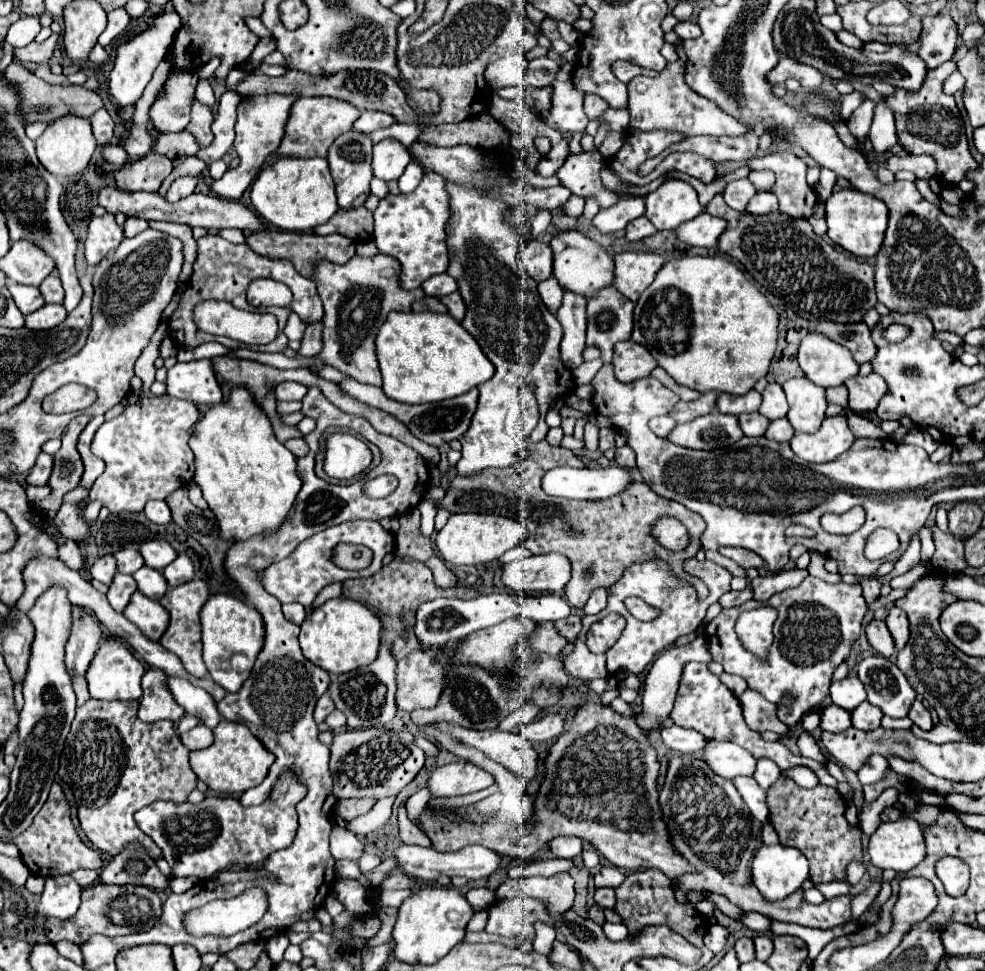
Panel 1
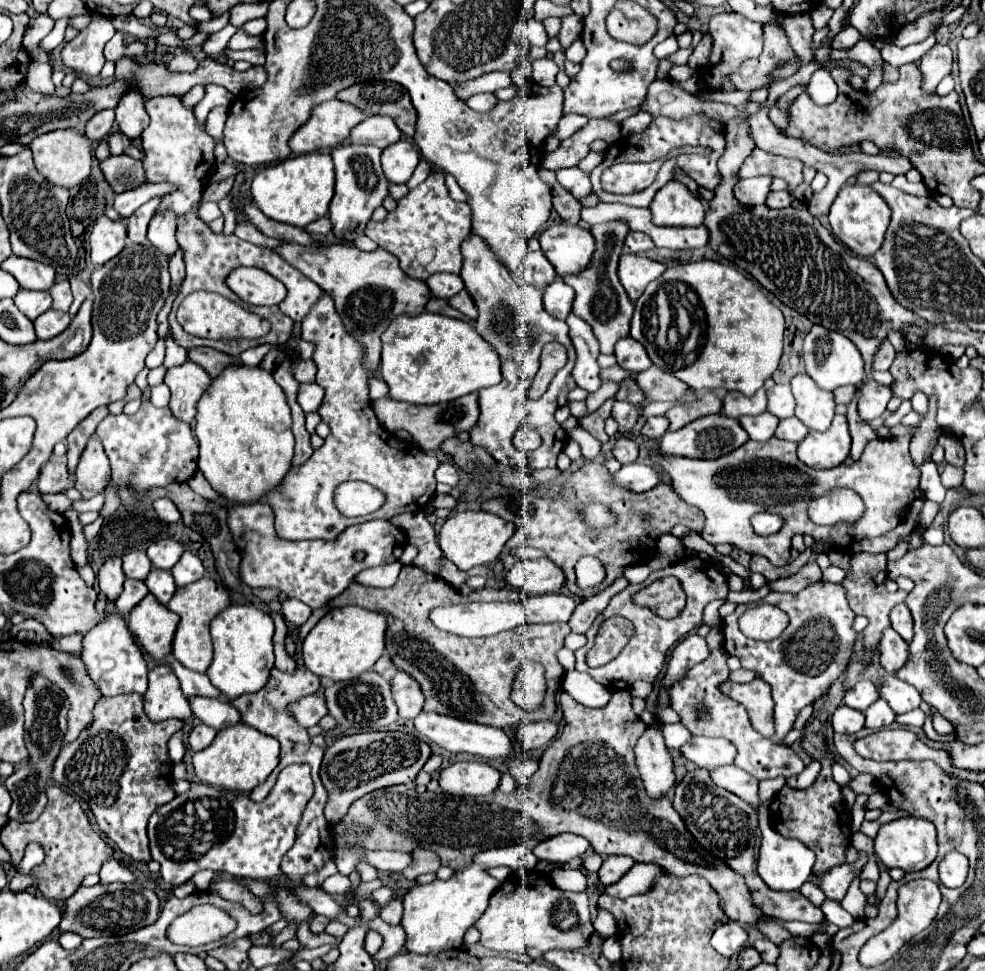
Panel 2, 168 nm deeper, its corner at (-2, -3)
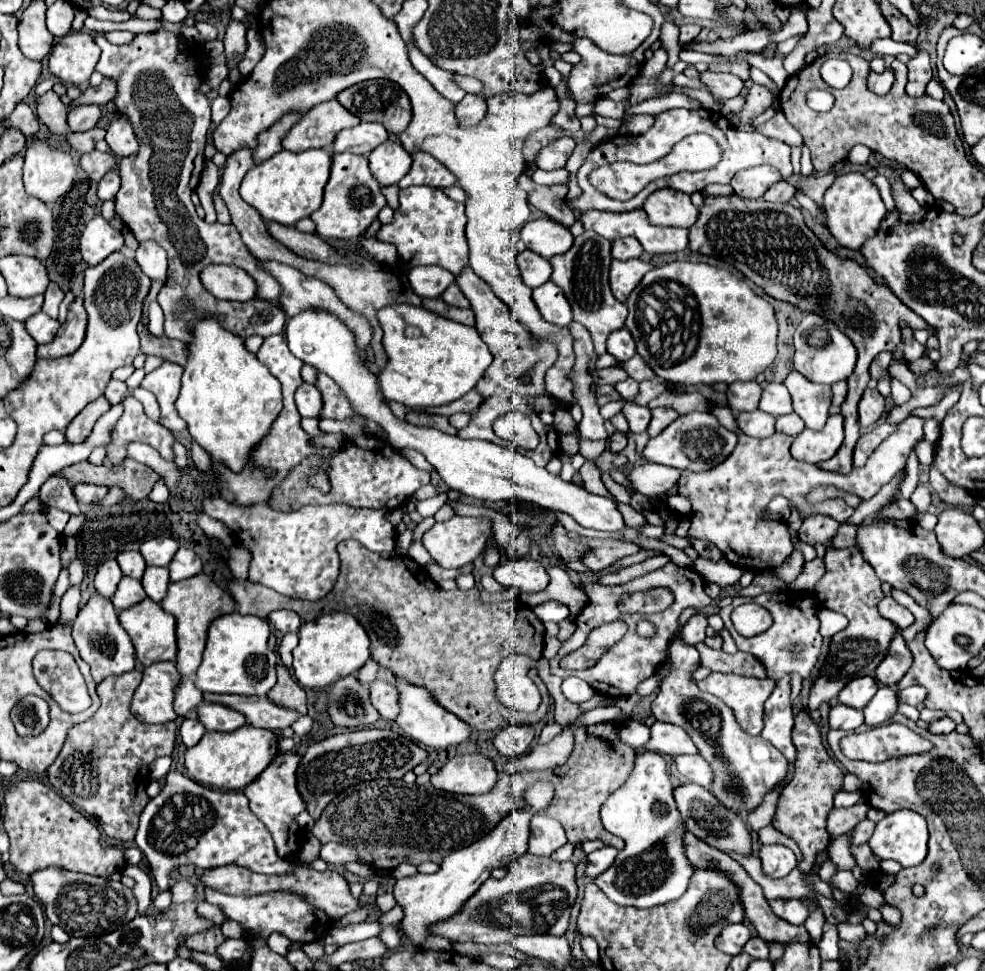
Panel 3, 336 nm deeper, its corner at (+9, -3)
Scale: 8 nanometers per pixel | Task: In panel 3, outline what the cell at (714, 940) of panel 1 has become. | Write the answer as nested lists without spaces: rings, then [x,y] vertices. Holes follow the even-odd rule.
[[[744,923],[726,925],[720,931],[720,937],[716,937],[716,947],[728,955],[738,955],[744,947],[744,943],[750,939],[750,931]]]

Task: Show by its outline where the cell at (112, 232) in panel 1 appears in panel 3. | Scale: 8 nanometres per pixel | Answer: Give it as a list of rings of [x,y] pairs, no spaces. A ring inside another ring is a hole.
[[[96,215],[86,223],[86,229],[80,237],[80,253],[88,265],[98,265],[110,253],[124,247],[122,233],[114,229],[102,215]]]

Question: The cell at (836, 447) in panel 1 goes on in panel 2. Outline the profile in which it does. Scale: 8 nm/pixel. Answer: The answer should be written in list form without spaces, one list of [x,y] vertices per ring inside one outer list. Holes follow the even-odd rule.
[[[835,415],[825,433],[809,431],[809,435],[797,447],[797,457],[813,469],[831,469],[849,457],[849,449],[851,435],[847,429],[847,417]]]

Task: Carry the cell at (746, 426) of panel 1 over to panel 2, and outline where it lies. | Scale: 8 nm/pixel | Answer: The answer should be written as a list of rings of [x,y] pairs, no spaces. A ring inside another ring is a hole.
[[[761,413],[757,417],[739,417],[741,427],[749,433],[753,441],[767,441],[775,435],[775,429],[779,425],[779,419],[771,413]]]

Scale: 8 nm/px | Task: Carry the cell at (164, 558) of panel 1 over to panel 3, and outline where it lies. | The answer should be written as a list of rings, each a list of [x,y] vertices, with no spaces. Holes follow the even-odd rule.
[[[154,537],[150,541],[144,541],[140,545],[140,553],[146,561],[146,565],[158,565],[158,567],[166,567],[172,557],[178,551],[178,541],[170,539],[170,537]]]

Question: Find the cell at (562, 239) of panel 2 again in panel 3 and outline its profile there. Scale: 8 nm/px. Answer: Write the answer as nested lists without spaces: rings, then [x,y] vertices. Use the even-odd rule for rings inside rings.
[[[548,217],[528,221],[528,225],[524,225],[520,231],[520,239],[526,243],[530,251],[540,253],[546,259],[566,253],[574,241],[568,227],[558,225]]]

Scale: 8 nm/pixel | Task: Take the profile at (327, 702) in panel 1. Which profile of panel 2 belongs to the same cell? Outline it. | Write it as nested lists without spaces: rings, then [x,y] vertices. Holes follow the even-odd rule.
[[[313,693],[313,695],[307,695],[307,697],[301,697],[299,701],[287,705],[287,711],[289,715],[305,729],[313,727],[319,723],[321,717],[327,715],[327,707],[325,707],[325,697]]]

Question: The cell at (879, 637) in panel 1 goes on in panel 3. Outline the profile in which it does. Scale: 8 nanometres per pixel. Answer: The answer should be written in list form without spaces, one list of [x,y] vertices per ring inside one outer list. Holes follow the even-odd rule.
[[[896,633],[896,637],[892,637],[892,641],[890,641],[884,661],[876,667],[874,673],[876,673],[878,681],[892,687],[892,685],[896,685],[896,681],[900,681],[904,677],[904,673],[908,671],[910,665],[912,665],[912,655],[906,649],[902,635]]]

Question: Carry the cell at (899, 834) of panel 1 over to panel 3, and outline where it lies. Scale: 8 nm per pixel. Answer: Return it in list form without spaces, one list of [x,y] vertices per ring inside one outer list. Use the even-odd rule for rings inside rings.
[[[908,809],[886,815],[868,841],[878,859],[892,859],[902,867],[920,865],[926,857],[926,843],[928,827],[924,817]]]

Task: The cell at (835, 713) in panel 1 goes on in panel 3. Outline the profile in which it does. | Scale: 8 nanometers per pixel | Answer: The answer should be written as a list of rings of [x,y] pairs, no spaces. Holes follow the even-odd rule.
[[[834,705],[830,707],[830,729],[846,729],[854,731],[864,723],[862,711],[856,711],[846,705]]]

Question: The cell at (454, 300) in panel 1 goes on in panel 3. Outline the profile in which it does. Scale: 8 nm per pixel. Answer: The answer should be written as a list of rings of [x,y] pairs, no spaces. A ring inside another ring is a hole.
[[[454,283],[450,289],[446,289],[444,291],[444,295],[442,295],[442,299],[448,303],[448,305],[454,305],[454,307],[460,307],[460,309],[468,309],[470,307],[470,303],[468,303],[468,299],[464,297],[464,293],[460,291],[460,287]]]

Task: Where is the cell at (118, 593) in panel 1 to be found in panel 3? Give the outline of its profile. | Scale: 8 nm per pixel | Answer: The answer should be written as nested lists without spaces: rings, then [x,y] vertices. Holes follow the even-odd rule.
[[[122,577],[122,581],[118,583],[118,589],[112,597],[112,603],[118,611],[122,611],[122,609],[128,609],[128,607],[140,603],[144,597],[146,597],[146,593],[144,593],[140,581],[130,579],[130,577]]]

